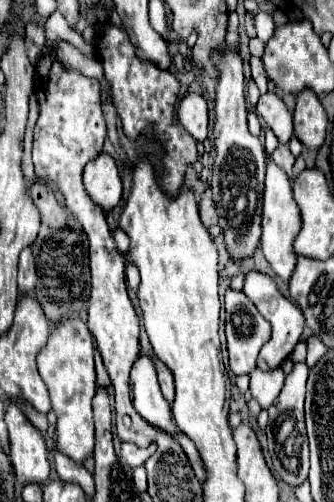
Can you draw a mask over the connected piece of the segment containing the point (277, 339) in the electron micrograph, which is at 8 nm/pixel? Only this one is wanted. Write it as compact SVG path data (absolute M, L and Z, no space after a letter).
M259 271L247 273L243 293L253 301L253 305L259 309L259 313L273 325L271 341L261 349L259 359L257 359L257 367L259 367L261 371L273 371L273 369L277 369L277 367L291 355L291 351L293 351L295 345L299 343L301 333L303 333L305 317L301 315L301 309L299 309L297 305L293 305L289 299L285 299L285 297L279 293L275 281L273 281L269 275L263 275L263 273L259 273Z

